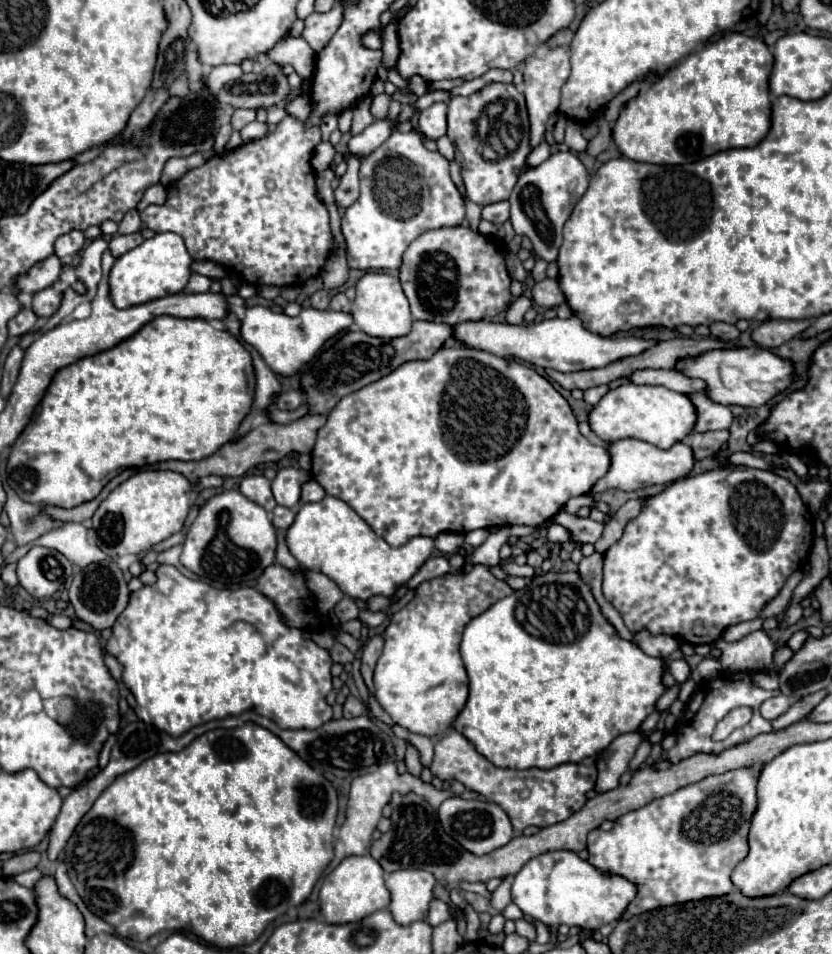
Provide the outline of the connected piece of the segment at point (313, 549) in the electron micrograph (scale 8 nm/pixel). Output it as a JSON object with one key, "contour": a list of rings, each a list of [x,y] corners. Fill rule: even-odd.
{"contour":[[[325,496],[321,502],[301,504],[295,524],[287,530],[285,540],[289,552],[303,568],[329,576],[339,584],[343,594],[357,600],[369,600],[373,596],[391,598],[433,552],[433,540],[427,536],[415,536],[399,548],[389,546],[361,516],[357,516],[355,510],[335,496]]]}

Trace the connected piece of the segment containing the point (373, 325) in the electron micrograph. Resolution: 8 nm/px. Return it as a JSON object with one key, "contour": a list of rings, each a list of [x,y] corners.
{"contour":[[[369,272],[357,282],[357,298],[353,300],[351,316],[361,332],[377,338],[399,338],[411,332],[411,312],[409,300],[403,294],[399,280],[385,272]]]}

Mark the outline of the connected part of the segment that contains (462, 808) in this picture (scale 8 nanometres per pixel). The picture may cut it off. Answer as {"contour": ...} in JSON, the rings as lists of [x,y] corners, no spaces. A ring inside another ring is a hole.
{"contour":[[[459,796],[447,798],[439,806],[439,822],[451,838],[455,838],[465,850],[469,850],[475,856],[489,854],[495,848],[501,848],[503,844],[507,844],[515,836],[515,830],[505,810],[499,808],[497,804],[481,802],[481,800],[463,800]]]}

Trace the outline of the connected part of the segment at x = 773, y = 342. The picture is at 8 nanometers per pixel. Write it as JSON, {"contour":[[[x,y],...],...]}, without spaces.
{"contour":[[[767,320],[753,330],[751,338],[763,348],[777,348],[783,342],[799,336],[809,326],[811,320]]]}

